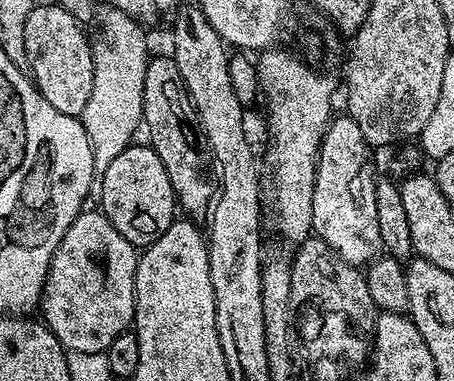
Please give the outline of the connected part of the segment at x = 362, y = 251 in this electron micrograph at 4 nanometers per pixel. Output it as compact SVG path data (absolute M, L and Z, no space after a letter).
M337 114L329 121L317 155L315 194L311 206L313 232L327 242L343 262L354 266L367 266L383 252L375 206L378 177L373 176L373 160L369 152L371 146L367 138L363 138L358 123L348 114Z

